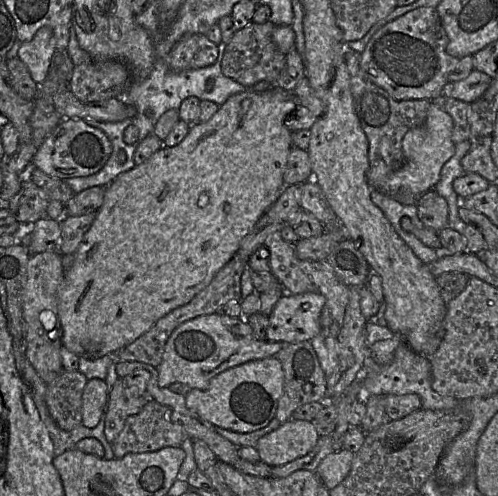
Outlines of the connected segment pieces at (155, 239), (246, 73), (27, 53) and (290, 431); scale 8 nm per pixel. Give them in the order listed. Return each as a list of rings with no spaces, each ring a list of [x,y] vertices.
[[[272,89],[264,92],[234,94],[219,106],[218,111],[210,120],[190,125],[189,132],[178,145],[166,147],[163,144],[162,148],[147,161],[121,173],[105,187],[103,204],[97,210],[90,229],[74,253],[74,262],[65,271],[57,292],[57,316],[63,346],[79,357],[89,360],[95,360],[105,355],[115,355],[146,333],[160,318],[191,301],[211,282],[214,276],[237,253],[241,241],[251,233],[260,217],[277,201],[285,187],[283,175],[289,152],[293,147],[292,132],[286,126],[286,117],[289,119],[290,116],[296,116],[297,106],[287,99],[276,98],[272,94]]]
[[[266,21],[263,24],[252,22],[237,30],[230,42],[226,44],[221,61],[222,74],[244,86],[251,86],[260,81],[267,81],[276,86],[277,80],[285,68],[286,57],[273,42],[274,29],[275,25],[271,21]]]
[[[43,26],[31,41],[21,44],[17,56],[27,66],[32,79],[41,84],[48,75],[55,52],[53,30]]]
[[[291,419],[258,440],[260,461],[271,467],[285,465],[307,455],[320,435],[310,421]]]

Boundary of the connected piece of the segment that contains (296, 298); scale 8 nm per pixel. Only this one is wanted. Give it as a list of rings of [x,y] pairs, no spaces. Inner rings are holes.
[[[285,293],[269,315],[268,341],[283,345],[310,342],[321,332],[325,303],[325,297],[317,293]]]

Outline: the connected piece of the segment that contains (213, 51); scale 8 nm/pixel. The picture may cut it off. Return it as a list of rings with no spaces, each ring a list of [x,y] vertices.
[[[185,33],[167,55],[167,63],[174,71],[199,69],[215,63],[218,47],[204,34]]]

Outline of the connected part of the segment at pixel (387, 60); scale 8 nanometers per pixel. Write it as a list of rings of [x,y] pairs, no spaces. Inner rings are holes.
[[[420,7],[383,26],[360,55],[360,69],[397,101],[434,100],[447,91],[448,75],[459,63],[446,52],[448,36],[433,7]]]

